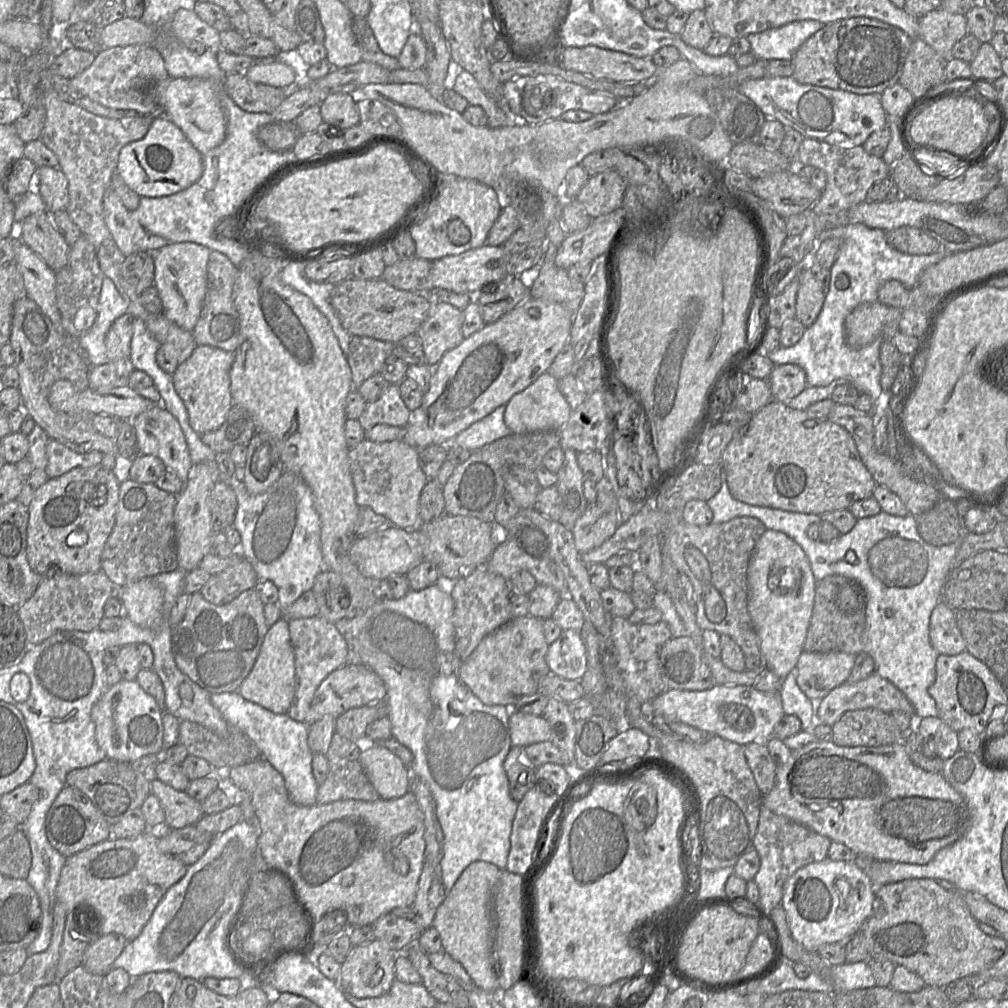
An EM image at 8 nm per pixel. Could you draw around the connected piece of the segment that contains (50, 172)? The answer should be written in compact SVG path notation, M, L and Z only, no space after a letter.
M37 168L34 185L46 205L47 213L66 211L69 203L68 181L59 168Z

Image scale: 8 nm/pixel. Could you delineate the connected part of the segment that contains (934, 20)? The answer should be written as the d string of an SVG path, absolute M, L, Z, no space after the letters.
M942 8L918 18L918 35L944 58L949 58L953 45L967 34L965 15Z

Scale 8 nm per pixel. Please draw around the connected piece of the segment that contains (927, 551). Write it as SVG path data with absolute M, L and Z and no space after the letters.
M724 469L721 472L720 490L706 502L713 512L712 524L749 516L761 520L767 529L781 531L788 535L805 552L816 581L829 575L841 575L859 581L867 594L863 652L873 658L874 672L904 693L913 705L918 718L938 716L936 702L928 693L928 688L936 679L936 660L939 655L929 640L930 615L934 607L943 600L943 586L952 570L952 561L963 537L947 545L933 546L926 543L919 535L916 516L912 514L895 516L880 511L874 516L857 519L849 532L841 534L834 541L812 540L807 536L807 528L812 523L820 524L822 521L820 515L755 506L736 500L729 491Z

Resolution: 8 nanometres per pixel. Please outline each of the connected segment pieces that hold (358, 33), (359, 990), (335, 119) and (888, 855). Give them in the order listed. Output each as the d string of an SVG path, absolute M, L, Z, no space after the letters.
M353 16L352 31L360 47L363 61L378 64L389 71L400 68L397 58L382 52L365 18Z
M374 939L369 943L352 946L340 964L338 984L346 993L357 998L377 997L386 993L395 978L396 952L383 941Z
M333 93L319 106L323 122L331 127L345 131L359 124L357 103L350 94Z
M815 741L793 750L787 762L778 766L776 784L767 795L763 795L763 805L775 814L798 822L818 834L828 837L831 841L844 844L856 856L867 857L876 861L925 865L933 859L938 851L959 840L970 826L968 807L962 795L945 780L941 773L928 772L915 766L911 762L903 743L843 747L832 741Z

